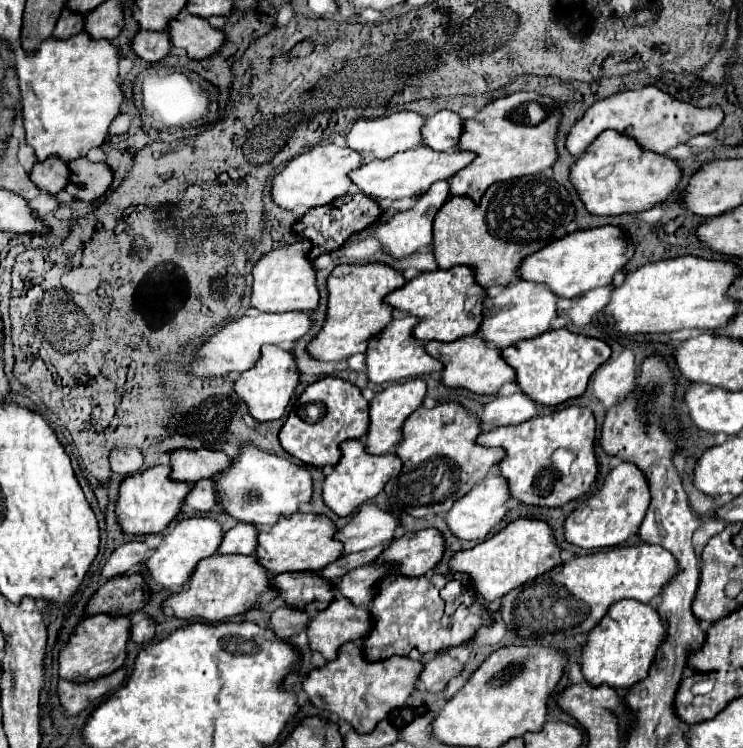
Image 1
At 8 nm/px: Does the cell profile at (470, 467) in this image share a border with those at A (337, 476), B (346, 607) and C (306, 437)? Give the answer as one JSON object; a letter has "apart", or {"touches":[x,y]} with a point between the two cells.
{"A":{"touches":[391,477]},"B":"apart","C":"apart"}

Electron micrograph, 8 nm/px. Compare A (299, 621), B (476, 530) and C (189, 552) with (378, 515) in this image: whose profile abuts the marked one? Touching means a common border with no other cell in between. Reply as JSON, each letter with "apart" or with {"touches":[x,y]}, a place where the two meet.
{"A":"apart","B":"apart","C":"apart"}

